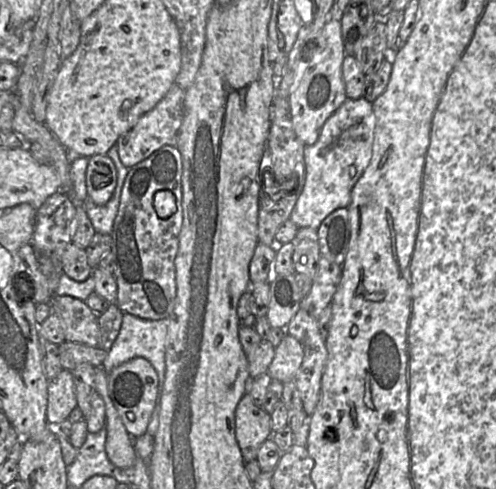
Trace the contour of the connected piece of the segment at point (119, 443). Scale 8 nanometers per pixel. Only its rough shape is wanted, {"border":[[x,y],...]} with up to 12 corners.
{"border":[[112,400],[105,404],[105,450],[119,468],[131,467],[133,438]]}

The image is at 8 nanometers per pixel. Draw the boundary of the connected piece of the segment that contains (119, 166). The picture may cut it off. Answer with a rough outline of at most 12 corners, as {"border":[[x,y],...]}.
{"border":[[116,144],[106,155],[114,162],[117,183],[110,200],[82,204],[95,232],[111,235],[129,168],[121,162]]}

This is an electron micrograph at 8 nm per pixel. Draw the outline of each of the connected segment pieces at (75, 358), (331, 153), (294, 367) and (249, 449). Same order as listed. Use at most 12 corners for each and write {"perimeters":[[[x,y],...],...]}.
{"perimeters":[[[65,340],[58,345],[63,369],[101,366],[108,352]],[[347,98],[305,147],[290,216],[317,230],[349,207],[371,159],[375,116]],[[286,333],[267,373],[281,383],[295,381],[303,346]],[[245,393],[235,437],[245,462],[272,432],[270,414]]]}

